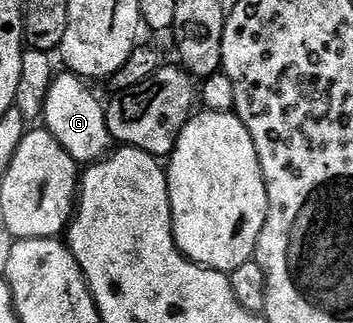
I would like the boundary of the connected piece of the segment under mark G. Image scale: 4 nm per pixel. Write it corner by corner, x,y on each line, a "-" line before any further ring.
56,73
43,104
42,121
45,129
69,152
77,164
90,164
112,149
113,139
107,127
107,111
104,103
90,90
88,83
78,74

